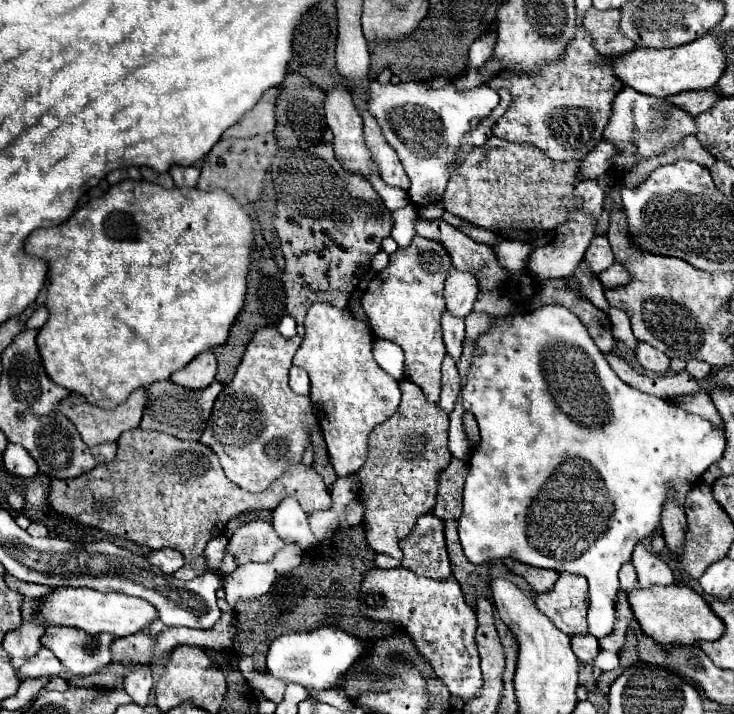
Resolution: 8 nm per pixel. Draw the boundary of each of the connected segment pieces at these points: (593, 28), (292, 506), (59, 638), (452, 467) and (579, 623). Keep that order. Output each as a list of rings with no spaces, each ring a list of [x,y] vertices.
[[[590,7],[590,11],[586,11],[582,21],[584,27],[590,31],[590,35],[594,37],[596,49],[610,59],[622,57],[636,49],[636,43],[620,31],[620,17],[622,17],[620,9],[598,11]]]
[[[284,499],[274,509],[272,525],[284,543],[296,543],[302,549],[310,549],[318,543],[308,525],[308,517],[296,499]]]
[[[58,625],[46,627],[46,633],[42,635],[42,645],[46,649],[50,649],[58,657],[58,661],[72,675],[80,675],[80,677],[98,673],[98,671],[102,671],[104,667],[108,667],[112,663],[112,649],[110,649],[112,641],[114,641],[114,637],[108,635],[108,633],[88,635],[82,629],[76,629],[76,627],[58,627]]]
[[[452,459],[446,471],[440,475],[436,505],[432,515],[440,519],[458,519],[462,513],[462,485],[468,473],[464,461]]]
[[[560,573],[550,593],[536,595],[536,605],[568,637],[588,635],[588,625],[586,625],[588,581],[586,577]]]

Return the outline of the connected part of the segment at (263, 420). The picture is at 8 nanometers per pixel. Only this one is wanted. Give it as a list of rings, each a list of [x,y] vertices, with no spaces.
[[[274,327],[258,329],[246,347],[234,379],[216,399],[200,439],[216,451],[226,477],[252,493],[268,489],[292,463],[300,463],[304,449],[310,445],[302,429],[304,413],[312,409],[310,397],[296,395],[288,387],[288,371],[300,343],[298,335],[284,339]]]

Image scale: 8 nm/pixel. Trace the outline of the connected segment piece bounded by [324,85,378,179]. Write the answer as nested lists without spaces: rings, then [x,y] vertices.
[[[338,85],[334,87],[328,95],[326,95],[326,103],[324,103],[324,115],[326,115],[326,123],[334,133],[334,153],[336,159],[340,161],[340,165],[354,175],[360,175],[362,179],[366,179],[370,173],[378,173],[376,161],[372,161],[372,153],[364,141],[364,133],[362,133],[362,117],[360,113],[356,113],[356,107],[352,105],[352,97],[348,97],[348,91]]]

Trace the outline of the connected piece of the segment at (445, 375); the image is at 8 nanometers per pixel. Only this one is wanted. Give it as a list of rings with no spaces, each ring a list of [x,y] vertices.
[[[446,355],[444,363],[442,363],[442,395],[440,395],[438,405],[446,413],[450,413],[454,409],[458,393],[460,393],[460,375],[456,371],[454,359],[450,355]]]

